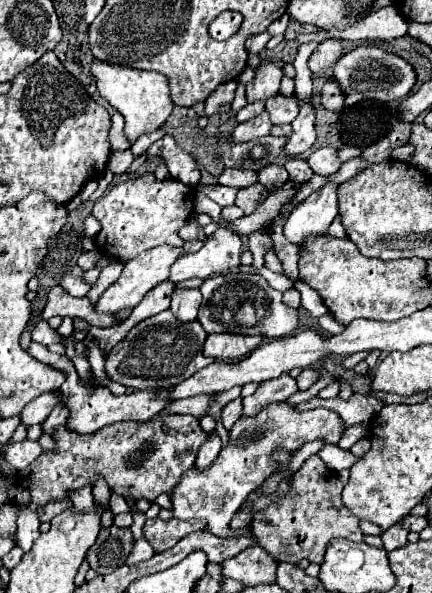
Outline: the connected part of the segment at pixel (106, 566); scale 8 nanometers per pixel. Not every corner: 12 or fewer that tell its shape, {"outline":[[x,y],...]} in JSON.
{"outline":[[112,524],[98,534],[86,560],[98,574],[126,562],[132,530]]}

